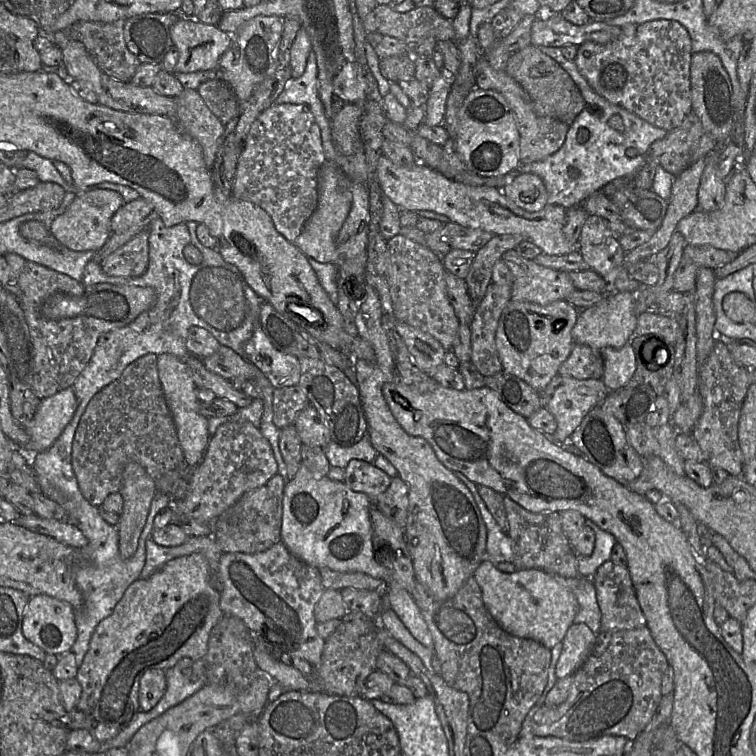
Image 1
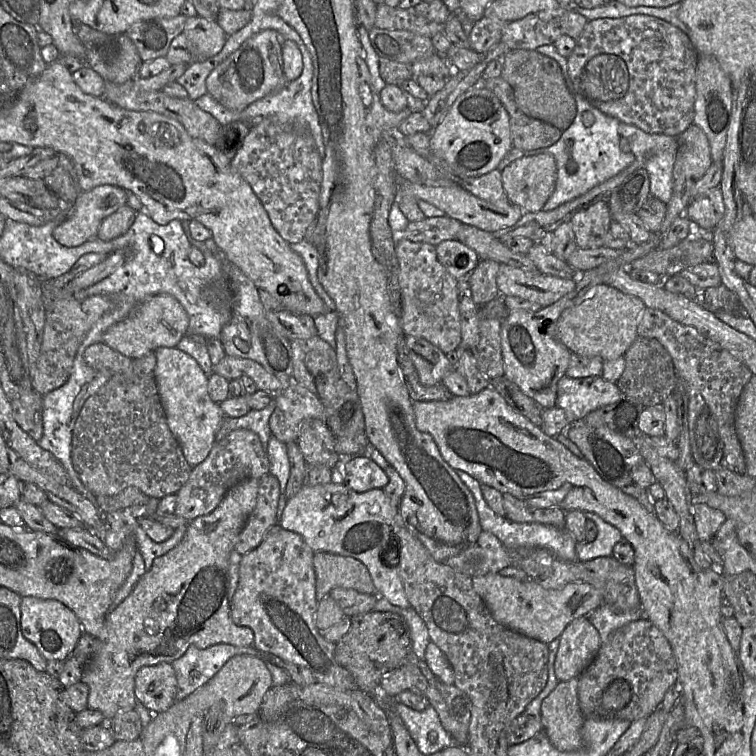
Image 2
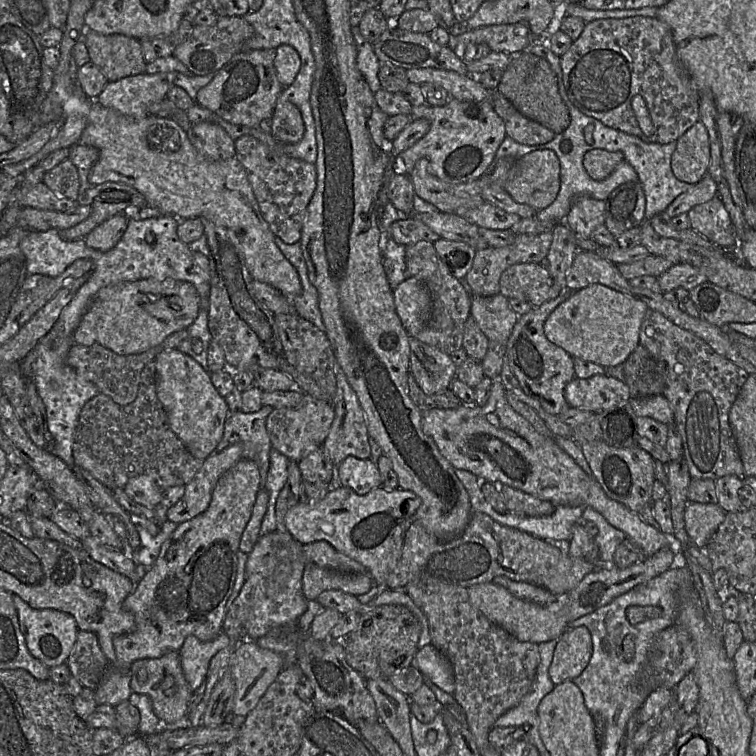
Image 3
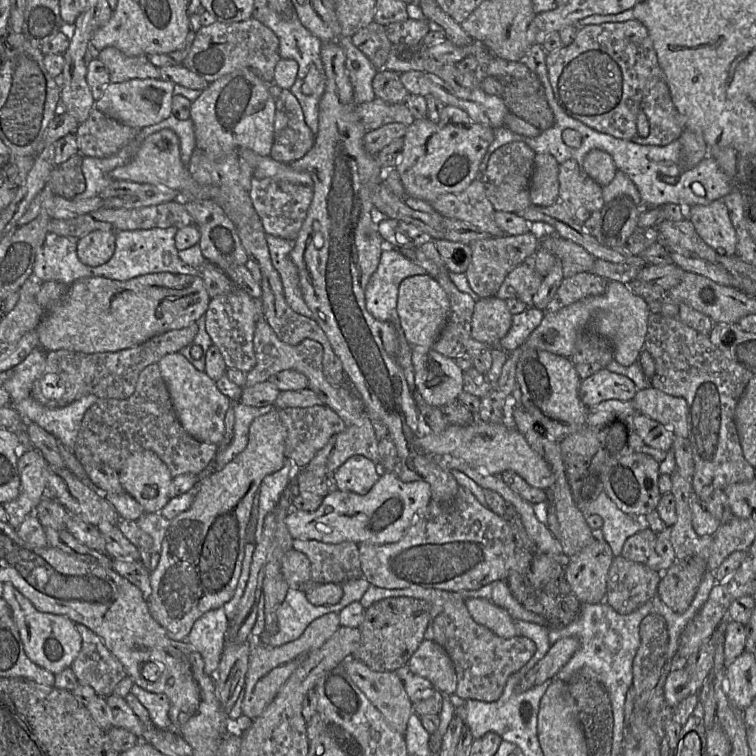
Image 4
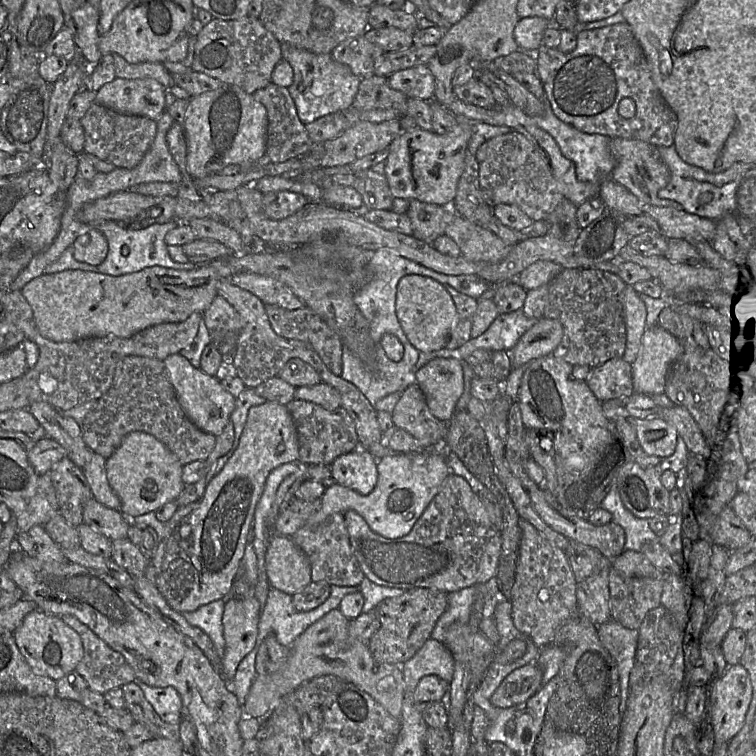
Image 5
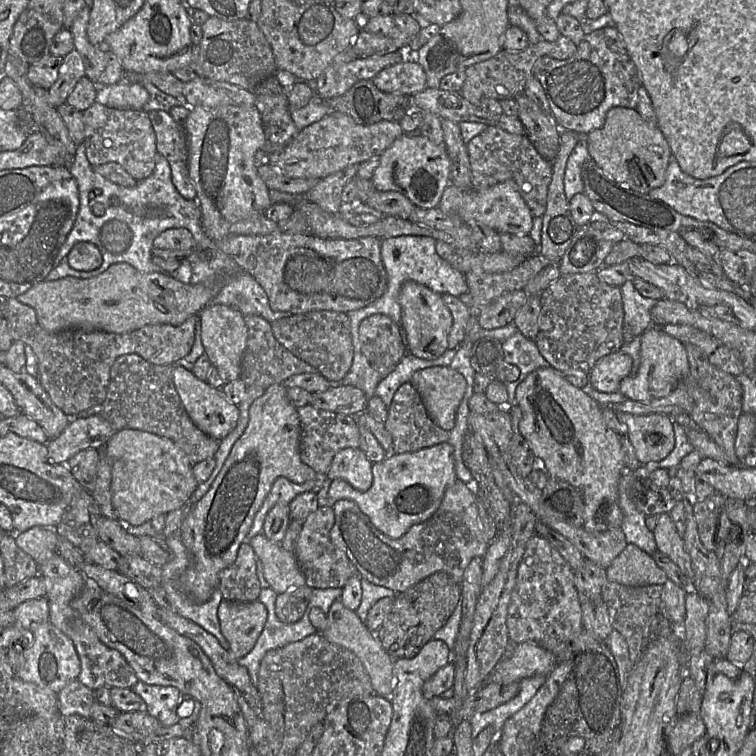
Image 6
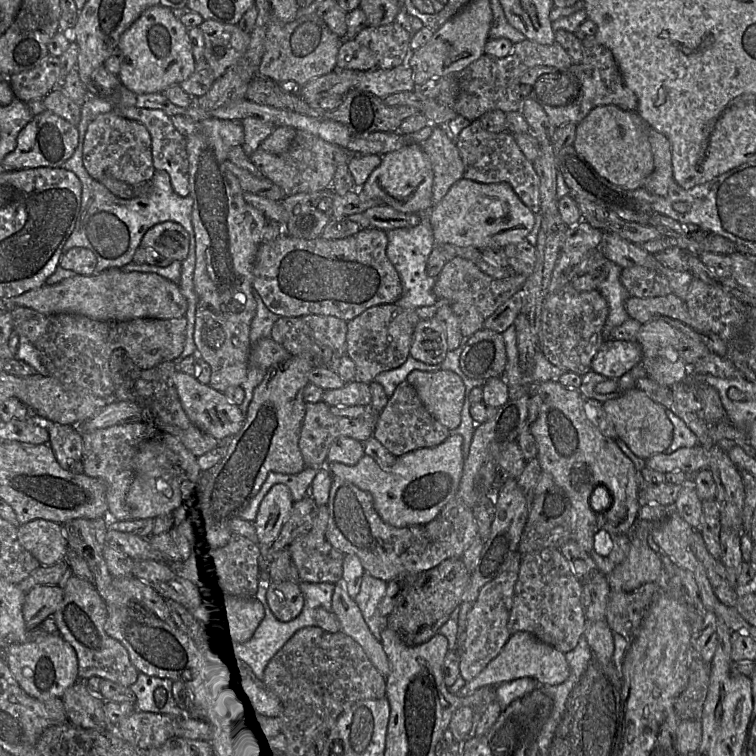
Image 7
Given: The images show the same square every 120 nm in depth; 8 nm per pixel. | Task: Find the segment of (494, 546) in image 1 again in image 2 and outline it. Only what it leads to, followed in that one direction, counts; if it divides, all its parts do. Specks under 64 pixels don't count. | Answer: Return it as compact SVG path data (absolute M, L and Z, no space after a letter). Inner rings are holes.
M462 470L455 471L474 496L482 529L495 535L506 548L510 550L546 549L560 560L567 562L579 561L576 554L577 542L566 528L556 528L551 525L540 523L518 523L509 520L507 517L497 515L489 507L482 495L482 484Z

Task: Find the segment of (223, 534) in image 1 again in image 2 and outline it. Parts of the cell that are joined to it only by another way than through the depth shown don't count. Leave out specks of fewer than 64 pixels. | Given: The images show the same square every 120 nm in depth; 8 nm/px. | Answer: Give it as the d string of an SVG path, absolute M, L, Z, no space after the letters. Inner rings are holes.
M268 474L259 479L256 505L249 515L244 528L240 532L234 551L245 555L259 546L265 533L277 522L277 509L280 497L278 479Z

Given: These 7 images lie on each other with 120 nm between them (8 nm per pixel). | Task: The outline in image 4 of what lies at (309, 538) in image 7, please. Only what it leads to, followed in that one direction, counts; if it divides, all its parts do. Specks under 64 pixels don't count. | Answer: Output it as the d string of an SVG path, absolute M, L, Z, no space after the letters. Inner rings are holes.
M293 539L293 548L308 557L314 583L344 584L363 577L358 544L354 542L331 544Z

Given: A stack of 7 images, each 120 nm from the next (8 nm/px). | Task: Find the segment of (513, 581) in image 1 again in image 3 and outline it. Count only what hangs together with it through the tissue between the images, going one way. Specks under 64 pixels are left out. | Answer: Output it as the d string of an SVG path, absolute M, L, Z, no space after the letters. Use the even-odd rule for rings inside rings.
M666 546L642 561L625 568L613 565L598 567L587 574L572 590L557 595L556 601L548 605L539 605L512 595L506 588L493 582L470 586L468 594L471 603L491 622L500 626L520 641L542 643L558 640L570 628L574 620L594 612L611 603L615 598L629 592L641 583L666 572L677 563L676 547Z

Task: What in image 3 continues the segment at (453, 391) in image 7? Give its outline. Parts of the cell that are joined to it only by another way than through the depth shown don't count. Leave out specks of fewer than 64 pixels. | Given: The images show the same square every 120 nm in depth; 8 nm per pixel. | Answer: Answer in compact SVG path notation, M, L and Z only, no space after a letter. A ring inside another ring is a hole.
M410 337L410 373L427 395L450 389L457 367L451 356L436 347Z

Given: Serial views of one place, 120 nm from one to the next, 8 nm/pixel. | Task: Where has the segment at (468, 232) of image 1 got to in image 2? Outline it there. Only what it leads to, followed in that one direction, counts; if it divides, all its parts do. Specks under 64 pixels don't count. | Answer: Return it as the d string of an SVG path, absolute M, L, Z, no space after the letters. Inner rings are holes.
M448 216L424 218L422 221L409 222L402 238L412 242L437 246L443 241L457 240L462 223Z

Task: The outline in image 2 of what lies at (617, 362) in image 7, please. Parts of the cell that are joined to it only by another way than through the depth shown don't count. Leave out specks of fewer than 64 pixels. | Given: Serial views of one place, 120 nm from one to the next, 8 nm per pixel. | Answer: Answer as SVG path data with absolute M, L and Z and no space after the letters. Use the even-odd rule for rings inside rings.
M563 376L557 384L556 407L562 408L569 421L574 424L591 412L619 401L623 396L617 383L602 376Z

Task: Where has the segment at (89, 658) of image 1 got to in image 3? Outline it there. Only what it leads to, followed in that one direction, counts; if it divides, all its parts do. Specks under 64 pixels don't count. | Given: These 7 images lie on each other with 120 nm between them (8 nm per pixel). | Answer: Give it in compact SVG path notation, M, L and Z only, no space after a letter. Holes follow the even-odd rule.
M241 459L219 478L208 508L196 517L179 523L164 541L154 564L123 601L123 608L134 615L135 627L132 631L113 638L116 658L94 690L97 705L109 704L116 707L129 700L132 694L130 668L135 660L156 659L168 652L180 651L189 635L196 636L201 641L210 641L223 632L226 602L236 578L239 544L251 517L260 490L259 484L260 472L256 463L250 459Z

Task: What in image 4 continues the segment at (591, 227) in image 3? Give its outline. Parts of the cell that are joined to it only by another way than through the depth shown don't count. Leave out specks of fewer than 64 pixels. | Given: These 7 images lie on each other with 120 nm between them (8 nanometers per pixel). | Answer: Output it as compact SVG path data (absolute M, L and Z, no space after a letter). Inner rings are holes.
M569 159L559 164L559 199L568 207L573 217L584 222L603 208L603 187L588 175L581 175L577 162Z

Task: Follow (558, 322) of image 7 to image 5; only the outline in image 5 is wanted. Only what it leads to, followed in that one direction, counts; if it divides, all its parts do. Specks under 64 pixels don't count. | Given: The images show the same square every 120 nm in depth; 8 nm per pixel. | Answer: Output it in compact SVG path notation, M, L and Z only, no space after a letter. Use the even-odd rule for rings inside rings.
M562 269L548 285L543 318L556 319L563 326L563 337L552 353L572 366L595 368L608 360L622 358L626 343L623 290L626 284L615 273L590 269Z

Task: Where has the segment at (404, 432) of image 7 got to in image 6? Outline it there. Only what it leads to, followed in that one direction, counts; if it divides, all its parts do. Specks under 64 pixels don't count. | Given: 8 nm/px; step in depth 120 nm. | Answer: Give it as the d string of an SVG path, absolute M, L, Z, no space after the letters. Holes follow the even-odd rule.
M411 381L402 384L395 392L384 422L393 440L393 452L404 453L448 442L449 431L436 425L428 415L422 398Z

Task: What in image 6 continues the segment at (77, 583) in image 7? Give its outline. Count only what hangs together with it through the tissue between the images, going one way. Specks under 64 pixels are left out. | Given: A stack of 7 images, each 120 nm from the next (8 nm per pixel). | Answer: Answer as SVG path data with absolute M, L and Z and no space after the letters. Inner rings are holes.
M55 553L39 567L48 588L49 621L73 641L79 655L81 661L79 681L92 690L101 687L132 688L136 685L139 678L127 659L118 650L105 645L71 605L87 583L82 571L70 565L59 553Z

